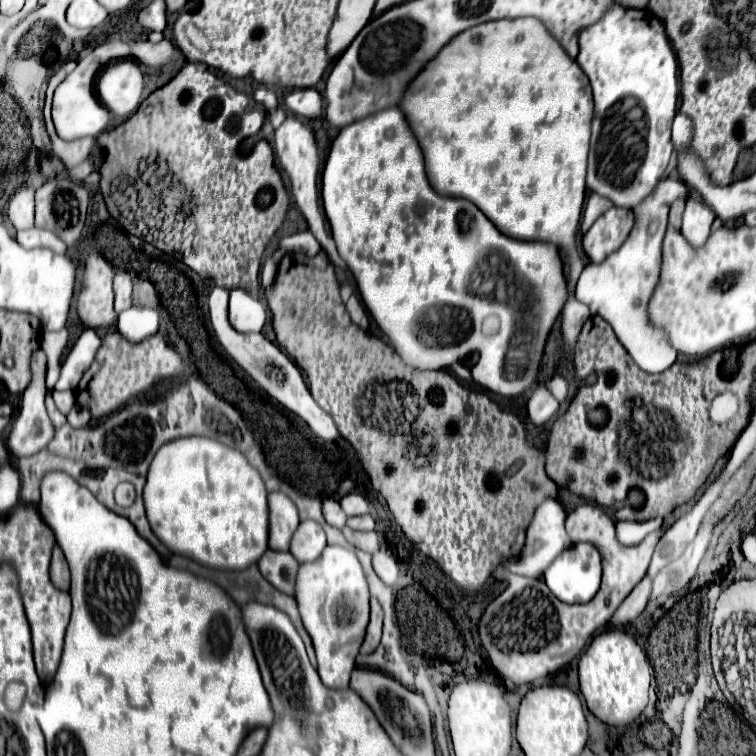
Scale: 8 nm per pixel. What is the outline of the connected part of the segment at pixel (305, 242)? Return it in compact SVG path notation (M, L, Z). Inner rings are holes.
M304 230L284 236L278 242L278 248L293 253L303 253L308 257L312 257L320 251L321 246L309 230Z

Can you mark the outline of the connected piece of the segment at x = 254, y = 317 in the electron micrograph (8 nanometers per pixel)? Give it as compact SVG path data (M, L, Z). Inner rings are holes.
M242 288L230 290L230 324L238 332L260 332L266 322L266 308Z

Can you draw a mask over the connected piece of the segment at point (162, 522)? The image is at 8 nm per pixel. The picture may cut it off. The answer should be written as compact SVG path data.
M188 436L188 438L178 438L178 440L172 440L170 444L164 444L152 464L150 464L150 470L148 470L148 482L144 486L144 506L146 506L146 516L148 516L148 522L152 526L152 532L162 540L162 544L166 544L172 552L176 554L182 554L182 556L188 556L204 566L210 566L210 568L220 568L220 570L244 570L248 568L250 564L256 564L260 558L262 558L262 552L266 552L268 548L268 500L266 500L268 492L266 492L266 486L258 474L258 470L246 460L246 456L240 452L240 450L234 450L214 438L206 438L206 436Z

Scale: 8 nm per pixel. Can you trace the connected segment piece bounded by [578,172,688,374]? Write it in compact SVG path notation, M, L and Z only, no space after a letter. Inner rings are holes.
M672 172L646 198L646 204L640 204L634 208L636 224L628 240L616 252L612 252L604 262L586 264L578 280L578 300L582 300L592 314L602 316L610 323L618 340L630 352L634 362L644 372L652 372L652 374L658 374L670 368L678 356L676 350L668 346L664 332L650 324L649 317L646 316L646 306L660 276L662 238L668 224L668 210L670 210L670 204L680 196L684 198L688 196L688 186Z

